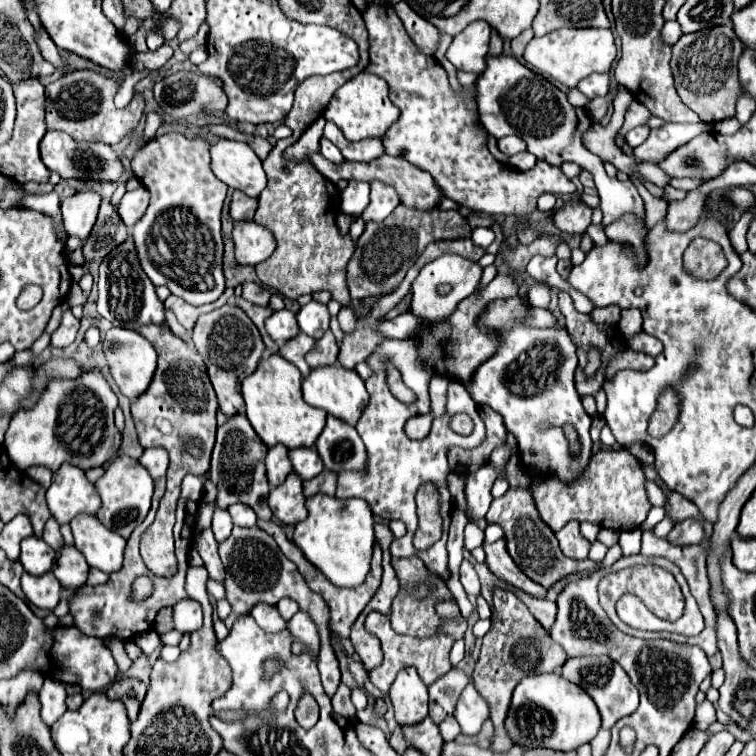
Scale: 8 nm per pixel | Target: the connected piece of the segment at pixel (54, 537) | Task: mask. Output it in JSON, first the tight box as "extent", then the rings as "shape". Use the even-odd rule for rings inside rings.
{"extent":[43,518,63,552],"shape":[[[49,518],[47,524],[45,524],[45,532],[43,532],[43,540],[55,550],[59,552],[63,548],[63,538],[61,538],[61,532],[59,532],[59,524],[55,518]]]}

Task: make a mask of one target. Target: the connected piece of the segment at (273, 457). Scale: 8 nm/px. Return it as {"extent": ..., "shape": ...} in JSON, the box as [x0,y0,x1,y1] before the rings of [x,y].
{"extent":[265,444,291,486],"shape":[[[277,444],[273,448],[269,448],[267,456],[265,456],[265,468],[267,468],[267,478],[271,486],[279,486],[283,484],[283,480],[291,474],[291,462],[287,456],[287,448],[283,444]]]}

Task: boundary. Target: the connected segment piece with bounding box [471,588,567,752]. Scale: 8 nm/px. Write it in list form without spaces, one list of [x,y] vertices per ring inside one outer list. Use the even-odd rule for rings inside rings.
[[[495,588],[493,590],[493,608],[491,608],[491,630],[483,638],[481,656],[473,670],[473,684],[483,694],[483,698],[489,704],[489,714],[495,724],[495,738],[491,748],[497,752],[505,752],[513,746],[503,722],[509,710],[511,694],[517,686],[517,682],[531,674],[543,674],[543,672],[557,672],[563,662],[567,660],[565,650],[551,640],[551,636],[545,632],[545,628],[533,618],[529,608],[509,590]]]

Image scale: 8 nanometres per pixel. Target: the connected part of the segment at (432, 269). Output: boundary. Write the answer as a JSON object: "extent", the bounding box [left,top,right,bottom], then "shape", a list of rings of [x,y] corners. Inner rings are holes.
{"extent":[411,254,483,324],"shape":[[[443,254],[437,260],[429,262],[413,282],[413,302],[411,302],[413,314],[427,320],[427,322],[433,322],[433,324],[437,324],[439,320],[445,320],[447,316],[451,316],[451,312],[457,308],[457,304],[463,298],[471,296],[477,290],[479,280],[481,280],[481,272],[483,270],[479,268],[477,262],[471,262],[471,260],[461,258],[457,254]],[[441,284],[451,286],[451,292],[447,296],[437,294],[437,286],[441,286]]]}

